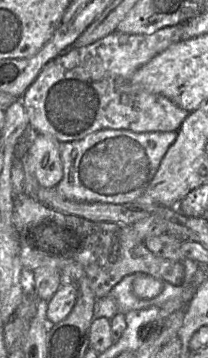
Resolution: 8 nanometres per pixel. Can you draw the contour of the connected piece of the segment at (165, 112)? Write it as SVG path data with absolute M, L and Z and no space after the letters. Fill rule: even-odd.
M183 24L168 26L151 34L126 34L119 31L79 48L72 48L48 62L24 95L19 98L36 133L51 136L59 142L75 141L103 129L125 129L136 133L178 131L190 112L168 98L148 92L132 82L137 69L172 44L181 41Z

